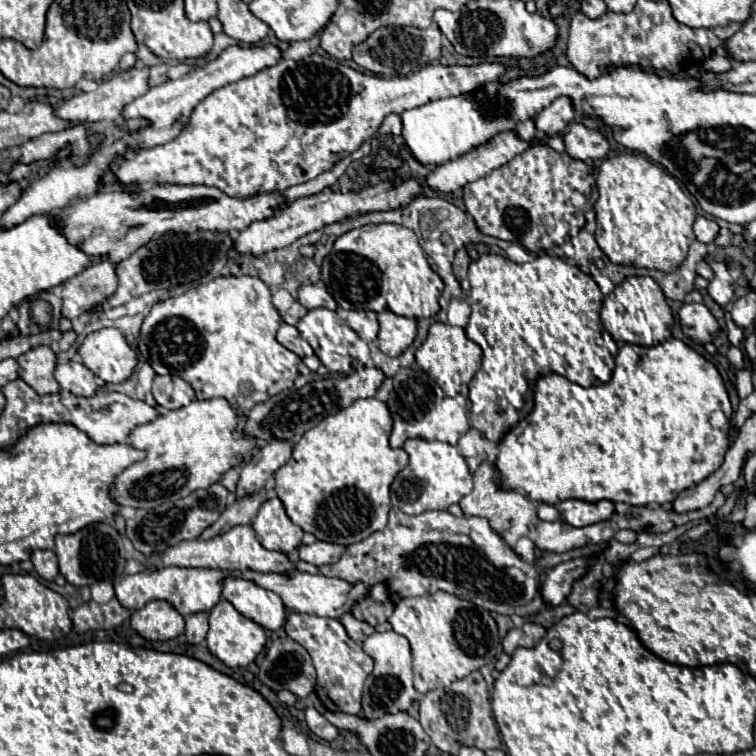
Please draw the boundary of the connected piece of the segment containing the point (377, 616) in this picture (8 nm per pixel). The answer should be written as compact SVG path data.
M366 596L364 602L360 602L358 606L354 606L352 614L354 614L358 620L364 620L364 622L376 626L376 624L384 622L384 620L392 614L392 610L394 610L394 604L392 604L390 600L384 602L384 604L376 604L370 596Z

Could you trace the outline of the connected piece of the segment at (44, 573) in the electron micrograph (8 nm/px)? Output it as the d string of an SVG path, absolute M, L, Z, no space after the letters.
M36 550L32 554L32 564L38 576L48 582L52 582L58 576L58 560L54 550Z

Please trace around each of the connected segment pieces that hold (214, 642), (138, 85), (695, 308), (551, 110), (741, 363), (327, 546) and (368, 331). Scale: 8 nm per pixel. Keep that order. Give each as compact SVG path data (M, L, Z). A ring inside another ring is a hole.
M220 600L210 610L210 630L208 630L206 642L208 642L208 650L214 656L218 656L226 666L248 666L264 650L266 634L264 634L262 626L258 626L254 620L242 616L228 600Z
M130 68L126 72L116 74L112 80L102 82L98 90L88 92L88 94L76 94L74 98L70 98L64 104L56 106L56 116L70 120L70 122L100 122L100 120L108 120L108 122L118 122L122 118L122 108L126 104L130 104L134 98L146 94L150 90L148 86L148 76L150 76L150 68Z
M682 304L678 316L684 336L690 338L694 344L708 344L720 330L716 318L704 304Z
M562 96L562 98L556 98L548 108L544 108L534 122L538 132L554 136L554 134L562 134L572 118L574 118L572 102Z
M730 346L726 357L730 364L734 366L737 369L744 369L746 367L752 367L752 365L748 365L744 360L744 351L740 349L739 347Z
M316 540L314 544L310 546L300 546L298 548L300 552L300 558L310 562L310 564L316 564L316 566L324 566L324 564L334 564L338 562L338 558L344 554L344 546L338 546L338 544L330 544L330 542L320 542Z
M350 310L346 314L346 324L366 342L374 342L378 336L376 312L370 310Z

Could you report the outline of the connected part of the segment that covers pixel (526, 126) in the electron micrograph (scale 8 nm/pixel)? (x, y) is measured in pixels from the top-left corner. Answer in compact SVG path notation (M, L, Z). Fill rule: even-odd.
M526 120L526 122L520 122L518 124L518 130L516 130L518 138L522 138L524 142L532 142L534 136L536 136L536 128L534 128L534 122L532 120Z

